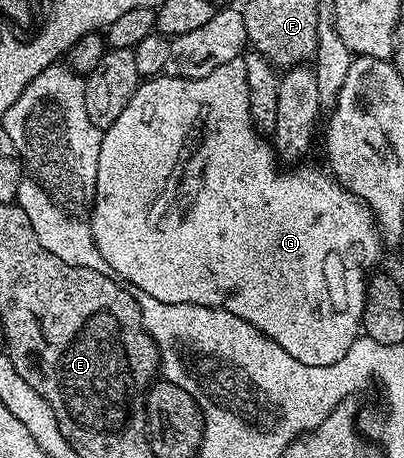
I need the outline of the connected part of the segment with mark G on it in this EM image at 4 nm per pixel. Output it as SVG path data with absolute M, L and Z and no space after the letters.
M244 58L227 61L227 65L219 65L219 69L198 79L176 79L164 73L146 78L131 101L127 101L127 109L119 113L115 125L104 128L101 137L95 206L89 221L93 240L99 253L103 253L108 270L140 294L150 295L155 297L155 301L164 303L224 307L226 311L235 313L235 317L243 317L243 321L262 331L271 341L275 341L275 345L287 349L295 361L303 361L303 365L335 365L362 334L367 276L381 259L383 240L371 209L358 195L352 195L342 187L328 170L305 166L282 169L275 158L272 142L254 127L253 115L249 112Z

